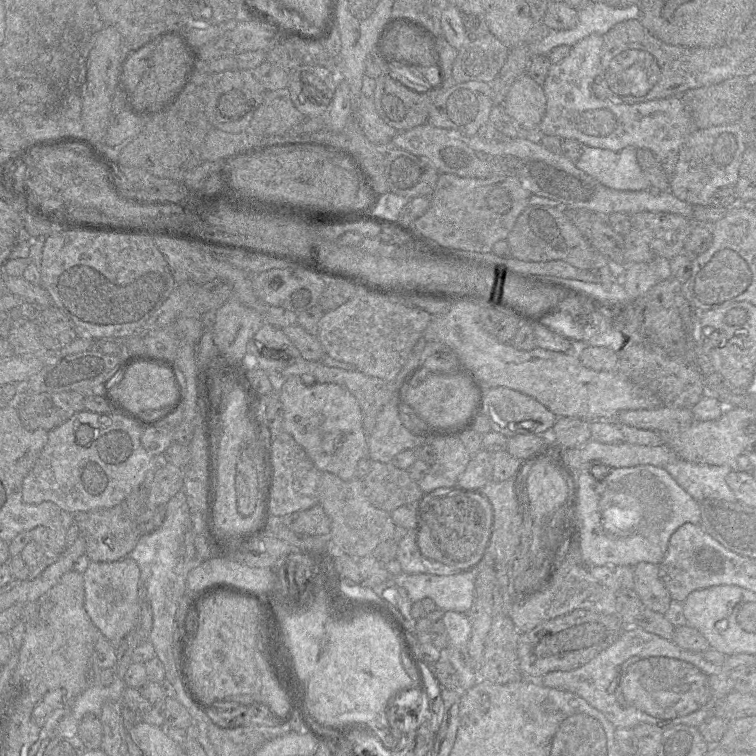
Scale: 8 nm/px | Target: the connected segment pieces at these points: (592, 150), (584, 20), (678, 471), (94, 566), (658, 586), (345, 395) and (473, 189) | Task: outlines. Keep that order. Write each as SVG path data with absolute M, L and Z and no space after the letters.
M584 146L584 151L575 165L601 184L616 190L640 191L650 189L650 181L641 169L636 156L637 148L627 146L620 151Z
M602 2L594 3L578 11L578 23L569 30L549 30L540 41L530 45L531 57L546 55L560 45L574 46L590 35L605 35L620 22L640 20L640 5L615 8Z
M678 458L664 469L697 502L710 498L737 501L726 483L726 477L732 471L727 465L696 464Z
M130 557L113 562L90 562L84 578L84 608L101 635L117 645L139 624L140 569Z
M640 562L634 566L634 591L645 608L665 614L671 598L660 579L658 565Z
M289 376L279 391L279 398L283 406L283 431L295 439L315 466L321 472L330 472L345 481L356 478L359 460L369 457L368 436L363 429L362 410L356 397L339 384L307 385L300 376Z
M442 173L431 195L428 210L412 226L440 246L490 253L495 243L508 238L517 218L530 205L531 195L513 176L470 178Z

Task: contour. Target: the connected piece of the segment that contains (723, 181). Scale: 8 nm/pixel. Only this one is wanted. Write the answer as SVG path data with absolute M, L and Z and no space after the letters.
M740 123L694 129L679 151L670 177L670 192L688 204L710 206L710 199L718 189L736 184L742 155L747 148L746 134Z

